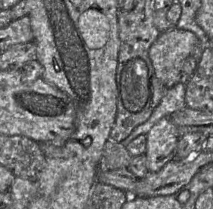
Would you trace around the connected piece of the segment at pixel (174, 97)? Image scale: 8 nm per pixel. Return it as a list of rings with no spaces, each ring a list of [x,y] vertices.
[[[179,82],[167,89],[159,105],[154,109],[148,120],[138,125],[130,135],[122,141],[122,144],[126,147],[126,145],[137,136],[142,134],[146,135],[158,120],[163,117],[168,117],[172,113],[186,107],[185,92],[186,83],[184,82]]]

